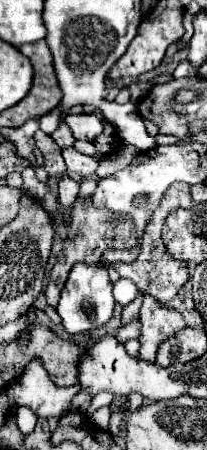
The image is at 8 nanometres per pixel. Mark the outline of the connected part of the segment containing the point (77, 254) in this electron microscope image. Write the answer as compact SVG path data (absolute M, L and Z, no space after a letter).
M77 199L75 209L73 209L73 221L71 221L69 237L63 245L63 251L59 253L63 257L55 263L55 267L51 271L51 277L49 277L49 283L47 283L47 289L45 289L47 303L53 309L57 307L57 301L59 301L61 289L67 281L69 269L77 261L97 265L105 249L129 249L129 247L135 245L135 241L137 241L135 239L135 225L133 225L131 217L125 217L125 215L119 215L119 213L113 213L113 211L107 211L107 209L97 209L97 207L93 207L91 199Z

